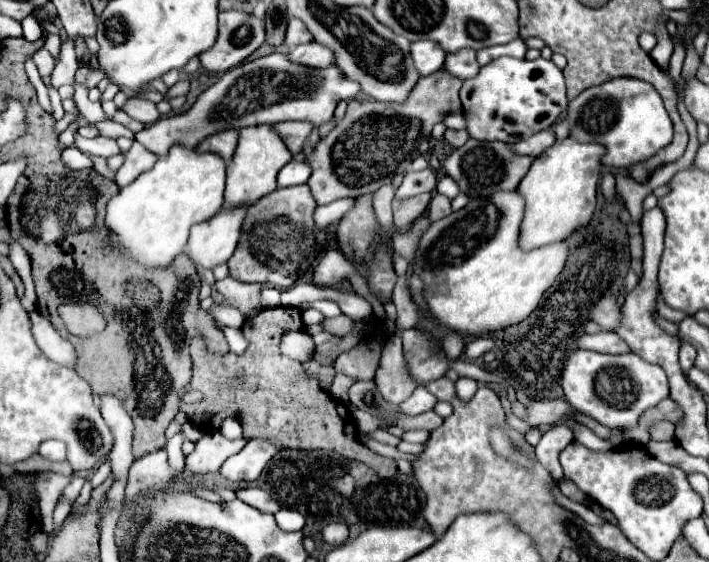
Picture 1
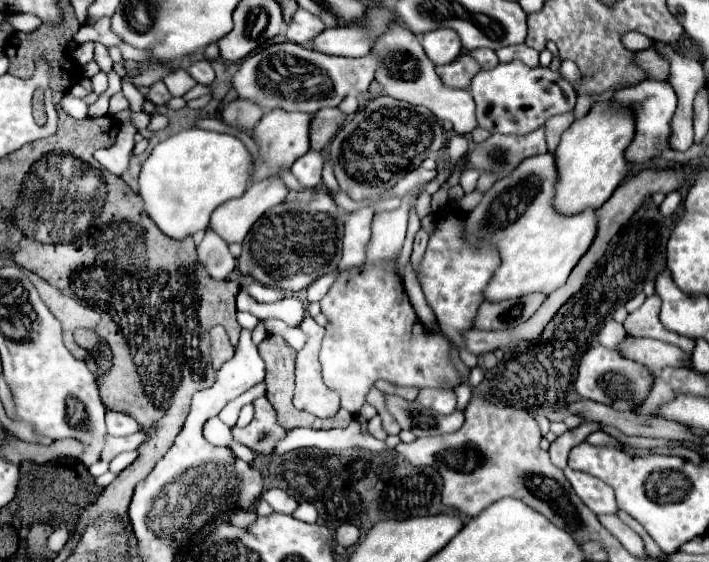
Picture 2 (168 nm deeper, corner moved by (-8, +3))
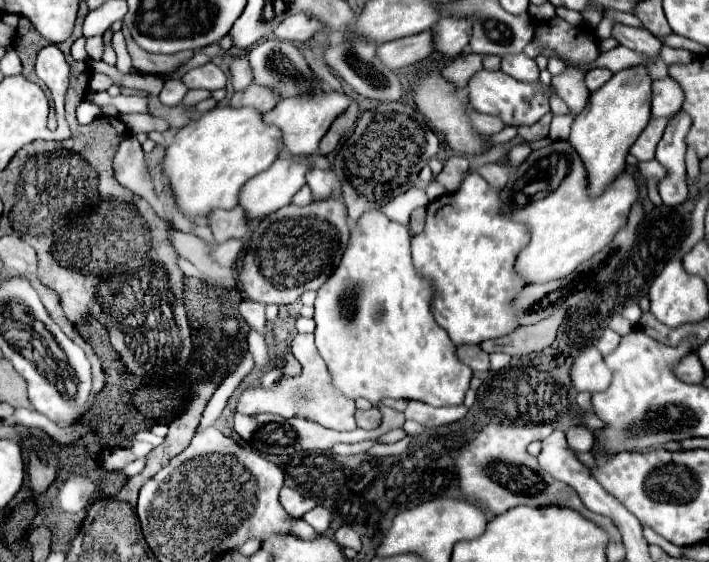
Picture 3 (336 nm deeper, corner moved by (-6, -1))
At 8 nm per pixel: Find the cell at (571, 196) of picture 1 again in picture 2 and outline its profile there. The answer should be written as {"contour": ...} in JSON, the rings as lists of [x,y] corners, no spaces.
{"contour":[[[597,102],[589,114],[575,120],[561,136],[555,148],[555,196],[553,208],[561,216],[575,216],[585,210],[601,208],[613,194],[613,190],[623,182],[627,174],[627,162],[623,158],[625,148],[631,144],[635,132],[631,110],[621,108],[615,102]]]}

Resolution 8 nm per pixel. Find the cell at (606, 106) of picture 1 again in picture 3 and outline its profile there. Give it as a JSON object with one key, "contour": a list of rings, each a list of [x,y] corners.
{"contour":[[[671,76],[653,82],[653,108],[651,116],[673,116],[681,110],[685,92]]]}

